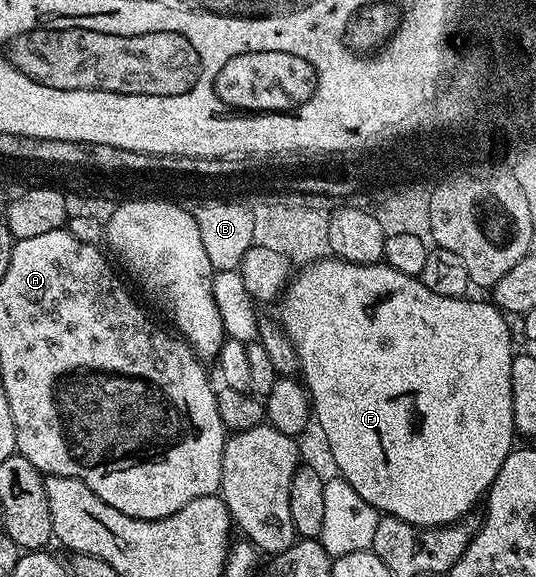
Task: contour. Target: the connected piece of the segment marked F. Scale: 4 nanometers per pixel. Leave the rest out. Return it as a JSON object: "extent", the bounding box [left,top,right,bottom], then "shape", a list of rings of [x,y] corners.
{"extent":[278,258,518,528],"shape":[[[335,258],[317,259],[316,263],[309,267],[301,267],[295,273],[294,279],[289,283],[288,289],[292,292],[304,292],[304,296],[296,296],[296,300],[289,300],[281,295],[278,301],[280,313],[278,319],[284,326],[284,330],[294,350],[296,356],[300,359],[299,375],[302,377],[302,383],[308,389],[308,398],[312,402],[312,414],[315,423],[320,423],[320,432],[324,435],[324,440],[328,443],[328,452],[332,455],[332,460],[336,463],[335,471],[344,477],[346,482],[350,482],[350,486],[354,486],[354,490],[358,490],[358,494],[362,494],[362,498],[366,498],[366,502],[370,502],[370,506],[374,506],[377,512],[398,518],[407,524],[417,524],[419,528],[442,528],[446,524],[455,524],[463,521],[464,516],[476,503],[481,503],[482,497],[487,493],[488,487],[494,482],[494,478],[498,478],[498,470],[502,470],[502,462],[506,462],[506,454],[510,454],[514,447],[514,441],[517,439],[518,433],[516,423],[514,422],[514,402],[512,401],[512,357],[514,355],[514,345],[510,337],[506,322],[504,321],[505,313],[501,312],[495,304],[484,300],[472,300],[473,298],[446,298],[442,294],[434,294],[434,290],[430,290],[420,280],[418,276],[410,274],[402,274],[402,270],[394,270],[390,265],[383,262],[378,264],[368,264],[368,270],[376,272],[376,294],[380,294],[380,304],[384,308],[384,302],[388,304],[386,308],[390,308],[386,314],[386,320],[390,324],[390,328],[394,330],[392,336],[392,362],[386,362],[380,366],[380,376],[376,374],[368,374],[368,376],[350,376],[350,382],[344,382],[348,378],[348,374],[340,376],[342,370],[332,370],[330,364],[330,334],[326,334],[326,330],[314,330],[314,310],[310,308],[308,312],[308,304],[314,304],[314,300],[308,300],[308,296],[312,296],[312,292],[320,292],[324,294],[324,288],[362,288],[364,280],[360,278],[362,274],[366,274],[366,264],[351,264],[345,260],[337,260]]]}

